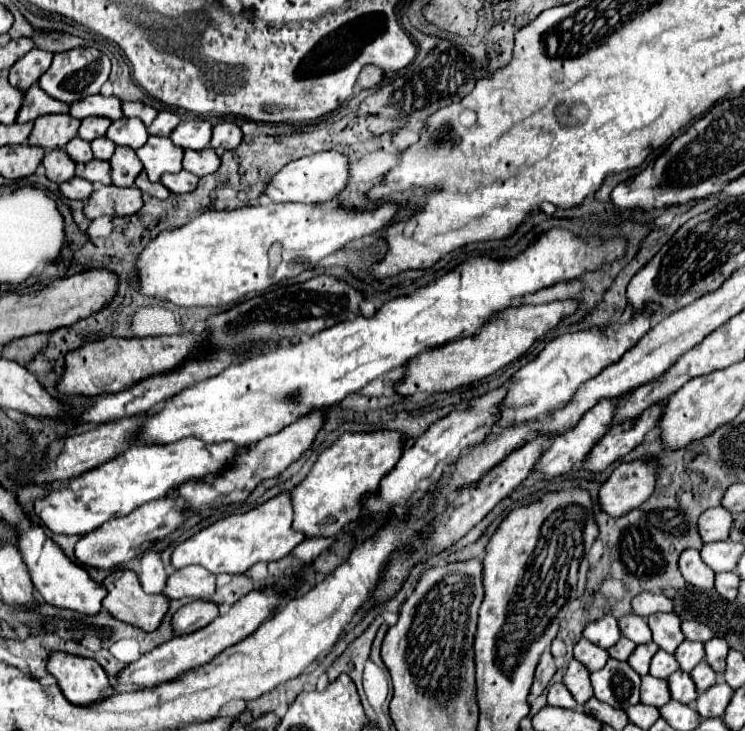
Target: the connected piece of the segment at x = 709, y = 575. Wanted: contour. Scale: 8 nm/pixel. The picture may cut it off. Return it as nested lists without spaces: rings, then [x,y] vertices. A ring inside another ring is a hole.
[[[685,550],[679,558],[679,570],[683,578],[703,590],[715,588],[715,572],[703,564],[699,550]]]

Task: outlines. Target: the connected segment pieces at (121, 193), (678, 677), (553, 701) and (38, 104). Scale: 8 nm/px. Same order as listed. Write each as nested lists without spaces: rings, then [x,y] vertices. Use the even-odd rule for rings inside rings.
[[[109,184],[93,192],[89,202],[85,204],[85,216],[89,220],[99,216],[121,218],[139,212],[141,206],[143,206],[143,192],[137,186],[119,188],[115,184]]]
[[[677,670],[673,676],[667,678],[667,682],[669,682],[669,692],[671,692],[673,700],[683,702],[683,704],[693,704],[695,702],[697,688],[695,688],[695,682],[691,680],[691,676],[687,672]]]
[[[561,682],[561,684],[553,684],[549,688],[549,694],[547,694],[547,704],[549,706],[561,706],[561,708],[571,708],[575,710],[577,708],[577,702],[573,700],[573,696],[569,694],[567,686]]]
[[[33,84],[25,92],[25,100],[17,114],[17,122],[29,122],[29,120],[35,120],[45,114],[67,114],[67,112],[69,112],[69,104],[65,104],[57,98],[51,98],[49,94],[45,94],[39,88],[39,84]]]

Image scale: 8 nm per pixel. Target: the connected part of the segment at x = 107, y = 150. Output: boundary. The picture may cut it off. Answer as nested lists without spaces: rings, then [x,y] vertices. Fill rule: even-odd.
[[[101,136],[101,138],[93,140],[91,148],[93,148],[93,156],[99,158],[99,160],[109,160],[113,156],[113,152],[115,152],[115,144],[107,136]]]

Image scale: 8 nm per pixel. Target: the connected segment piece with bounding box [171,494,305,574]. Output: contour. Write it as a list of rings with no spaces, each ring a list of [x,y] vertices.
[[[279,494],[261,506],[245,512],[245,514],[231,514],[223,520],[217,520],[215,524],[207,526],[205,530],[197,532],[183,544],[179,544],[173,550],[171,566],[175,570],[181,570],[185,566],[197,564],[207,568],[213,574],[229,572],[229,574],[243,574],[257,562],[273,562],[287,556],[299,542],[305,540],[301,532],[295,532],[291,528],[293,520],[293,508],[289,494]]]

